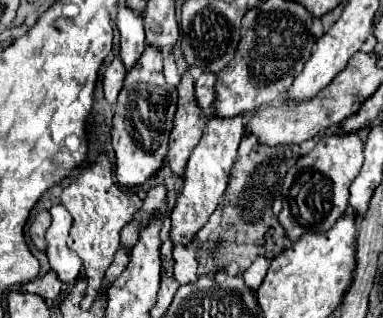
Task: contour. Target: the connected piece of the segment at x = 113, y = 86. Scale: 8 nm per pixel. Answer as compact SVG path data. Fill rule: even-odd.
M116 58L106 68L106 72L104 72L104 80L102 80L102 84L104 84L104 96L106 96L106 100L108 100L110 106L116 104L116 96L122 90L122 84L124 84L124 74L126 74L126 68L120 62L120 58Z

